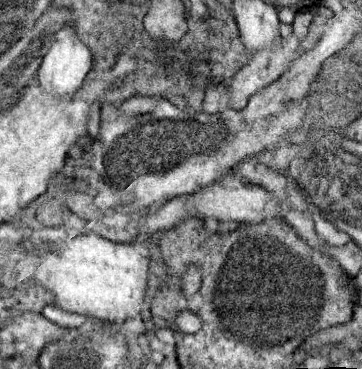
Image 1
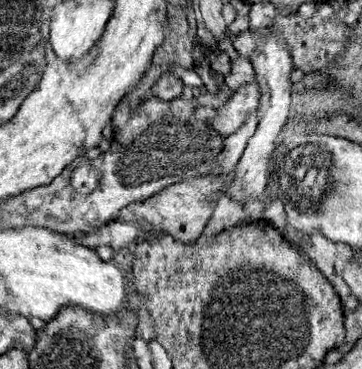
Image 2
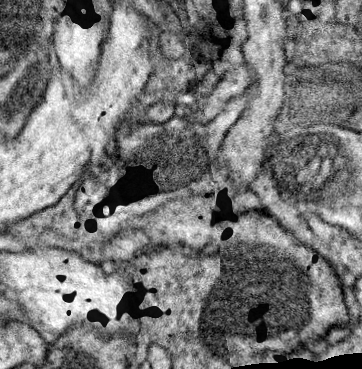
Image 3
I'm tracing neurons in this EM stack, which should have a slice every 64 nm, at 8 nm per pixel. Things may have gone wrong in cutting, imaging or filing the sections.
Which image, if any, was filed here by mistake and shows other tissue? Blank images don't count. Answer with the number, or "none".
none

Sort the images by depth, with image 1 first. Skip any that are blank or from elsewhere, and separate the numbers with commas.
1, 3, 2

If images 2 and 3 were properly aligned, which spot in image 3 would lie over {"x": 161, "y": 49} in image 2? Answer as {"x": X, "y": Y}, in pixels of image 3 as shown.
{"x": 154, "y": 77}

